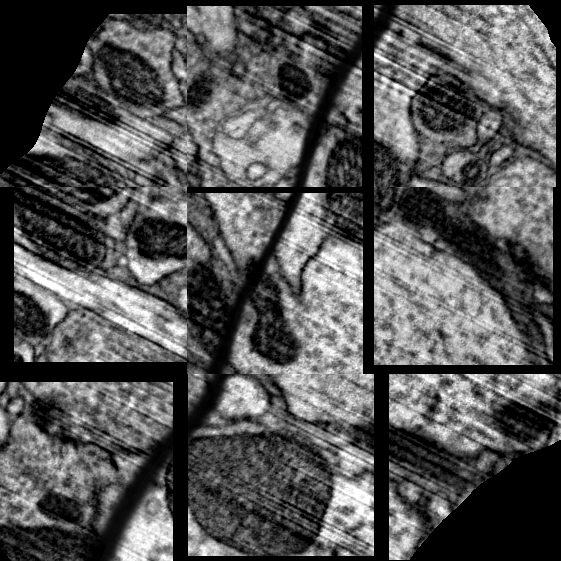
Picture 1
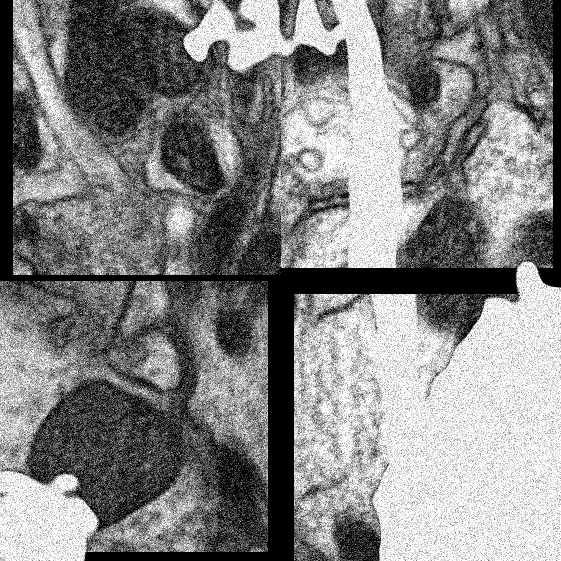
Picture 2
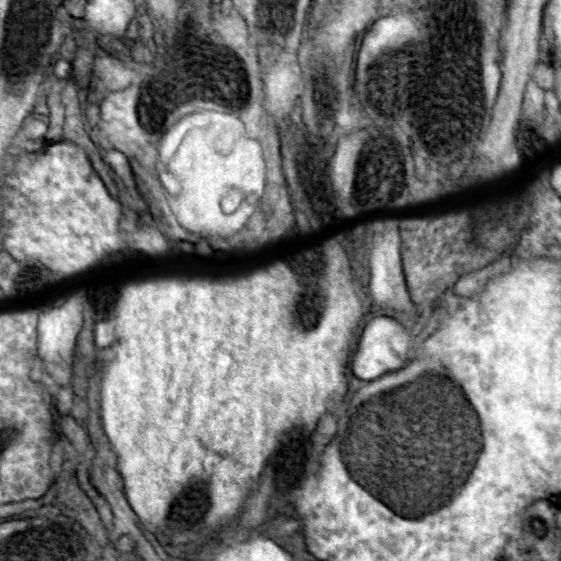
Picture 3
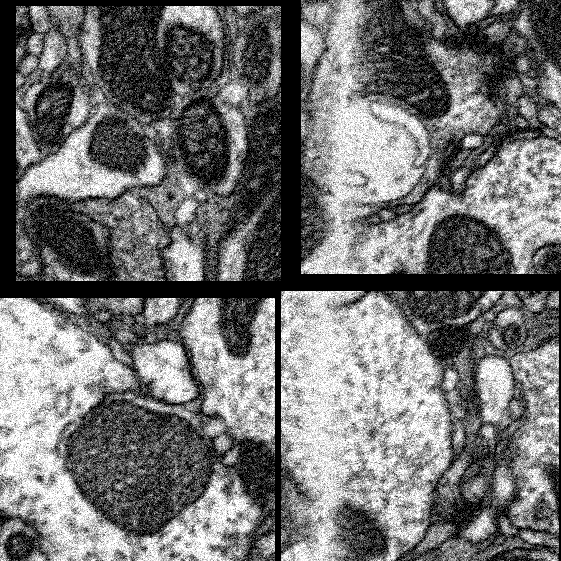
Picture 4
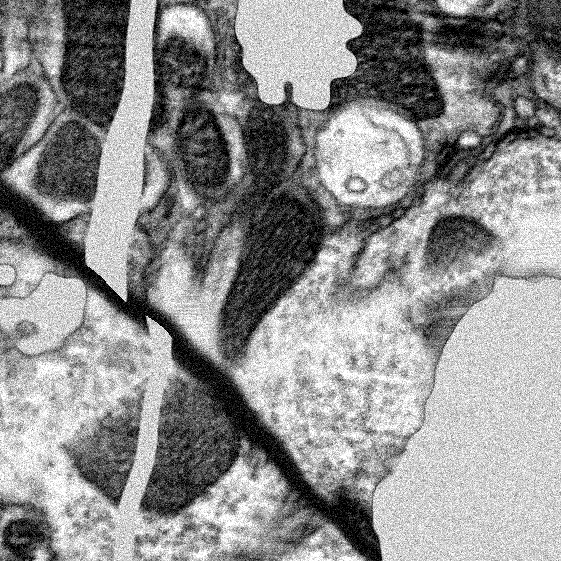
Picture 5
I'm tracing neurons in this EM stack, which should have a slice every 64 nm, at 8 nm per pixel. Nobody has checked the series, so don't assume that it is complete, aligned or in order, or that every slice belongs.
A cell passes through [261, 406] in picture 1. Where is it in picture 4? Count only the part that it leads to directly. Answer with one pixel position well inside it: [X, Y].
[163, 367]

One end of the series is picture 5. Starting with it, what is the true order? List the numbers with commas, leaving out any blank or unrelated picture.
5, 4, 3, 2, 1

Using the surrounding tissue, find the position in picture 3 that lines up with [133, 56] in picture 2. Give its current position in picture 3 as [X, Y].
[424, 81]

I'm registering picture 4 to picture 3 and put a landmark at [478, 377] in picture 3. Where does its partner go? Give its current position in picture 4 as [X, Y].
[71, 404]

